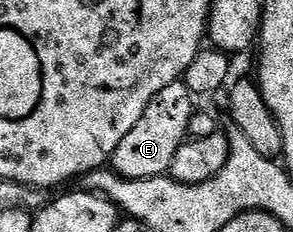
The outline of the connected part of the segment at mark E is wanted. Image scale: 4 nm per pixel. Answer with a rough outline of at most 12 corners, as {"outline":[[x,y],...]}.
{"outline":[[163,87],[115,147],[127,179],[168,174],[189,137],[195,95]]}

